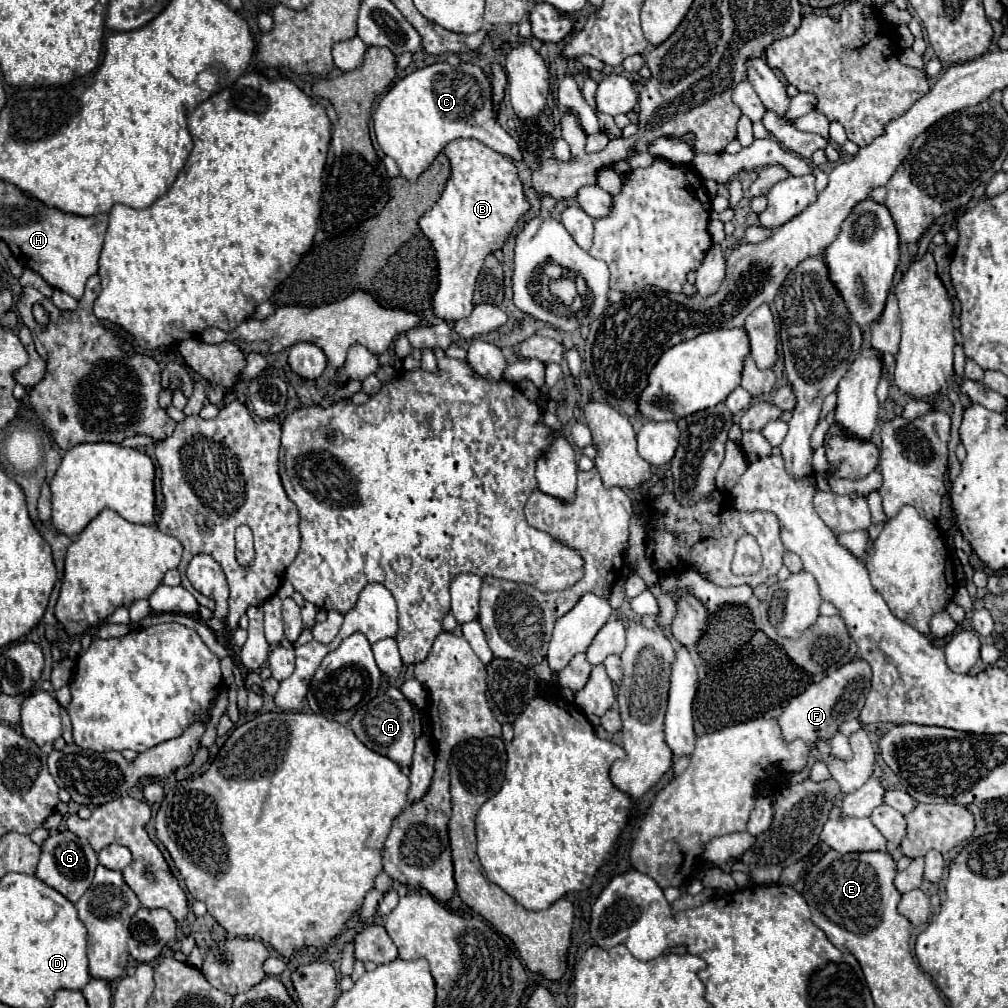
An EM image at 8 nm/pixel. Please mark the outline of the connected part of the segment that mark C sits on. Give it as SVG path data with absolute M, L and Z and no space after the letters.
M438 62L414 70L394 84L378 102L372 122L382 152L396 160L400 174L414 182L444 146L458 138L476 138L512 160L522 160L518 142L498 124L492 110L492 86L476 64L450 66Z

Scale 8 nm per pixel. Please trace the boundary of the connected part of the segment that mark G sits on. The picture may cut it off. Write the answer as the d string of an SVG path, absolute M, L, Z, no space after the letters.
M52 830L50 836L42 844L42 856L40 856L40 862L38 862L36 878L40 878L50 888L58 890L70 902L78 902L78 898L90 888L96 866L98 866L96 852L88 844L88 840L74 836L70 830L62 830L62 832Z

